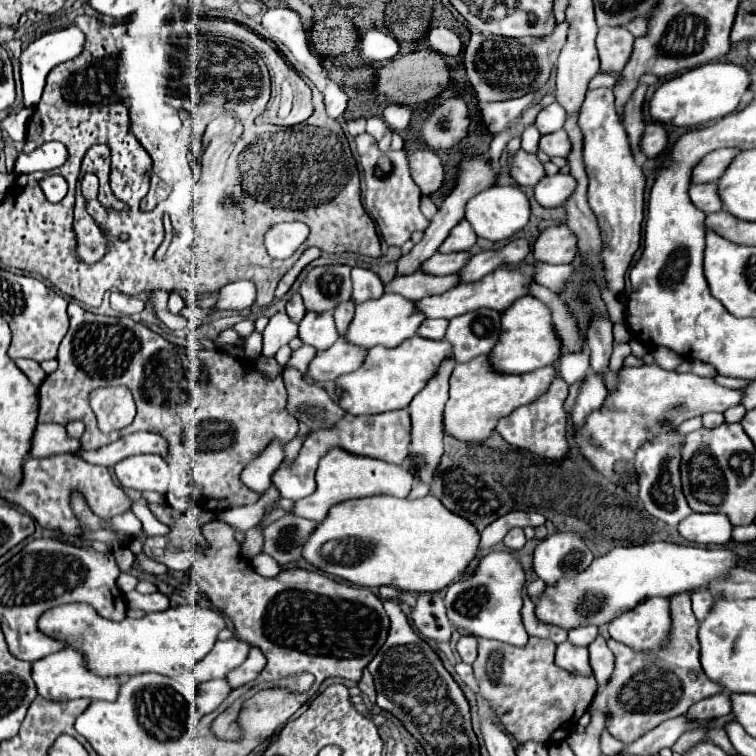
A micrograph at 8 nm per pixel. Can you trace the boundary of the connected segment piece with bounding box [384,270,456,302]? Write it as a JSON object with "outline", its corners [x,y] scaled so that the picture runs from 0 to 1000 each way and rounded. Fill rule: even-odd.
{"outline":[[[553,357],[553,360],[540,362],[540,365],[519,368],[508,378],[508,386],[511,389],[529,389],[542,399],[553,399],[563,392],[585,389],[585,386],[595,384],[598,378],[603,378],[601,362],[595,362],[595,365],[569,365],[569,362],[558,362]]]}

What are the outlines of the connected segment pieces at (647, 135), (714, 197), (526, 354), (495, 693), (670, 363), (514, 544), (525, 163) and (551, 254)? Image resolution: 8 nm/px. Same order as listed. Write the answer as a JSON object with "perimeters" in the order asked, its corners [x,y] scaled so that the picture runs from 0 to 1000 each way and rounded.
{"perimeters":[[[[860,161],[849,177],[847,198],[852,201],[854,209],[868,209],[870,204],[876,204],[881,198],[881,188],[884,188],[881,172],[873,164]]],[[[934,243],[934,246],[913,246],[910,251],[913,257],[913,265],[915,270],[929,278],[931,283],[939,283],[939,280],[950,280],[955,278],[955,265],[950,262],[950,254],[947,254],[947,243]]],[[[706,392],[685,394],[664,413],[664,442],[646,468],[646,479],[659,495],[696,495],[709,487],[730,481],[741,468],[741,447],[730,431],[728,410]]],[[[632,844],[632,870],[627,881],[627,897],[632,899],[632,915],[648,931],[661,960],[683,979],[683,984],[714,981],[730,984],[746,979],[780,937],[788,918],[788,899],[780,894],[759,894],[733,878],[733,849],[717,844],[701,844],[693,857],[661,852],[653,847]]],[[[868,459],[862,468],[866,480],[880,489],[894,489],[894,484],[905,476],[902,471],[894,471],[889,463],[881,459]]],[[[677,698],[677,701],[669,706],[667,720],[669,720],[675,728],[688,728],[688,725],[696,720],[693,701],[690,701],[690,698]]],[[[685,198],[672,209],[675,220],[675,233],[685,246],[706,246],[712,243],[714,235],[720,235],[720,222],[717,214],[693,198]]],[[[746,296],[717,304],[704,325],[706,344],[722,349],[754,349],[762,331],[762,312]]]]}

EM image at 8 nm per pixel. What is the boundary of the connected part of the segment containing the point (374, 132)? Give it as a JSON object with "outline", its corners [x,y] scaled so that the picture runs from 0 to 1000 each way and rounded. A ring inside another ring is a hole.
{"outline":[[[491,155],[485,159],[484,175],[493,180],[497,185],[505,184],[513,173],[513,167],[501,155]]]}

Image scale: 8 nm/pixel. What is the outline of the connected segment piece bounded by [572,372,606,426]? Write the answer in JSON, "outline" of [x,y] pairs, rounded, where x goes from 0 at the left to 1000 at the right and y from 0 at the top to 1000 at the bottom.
{"outline":[[[780,492],[767,511],[767,519],[765,519],[759,540],[757,540],[759,563],[770,563],[770,558],[775,556],[775,548],[780,548],[780,542],[791,542],[796,537],[799,524],[802,524],[799,503],[786,497],[786,492]]]}

